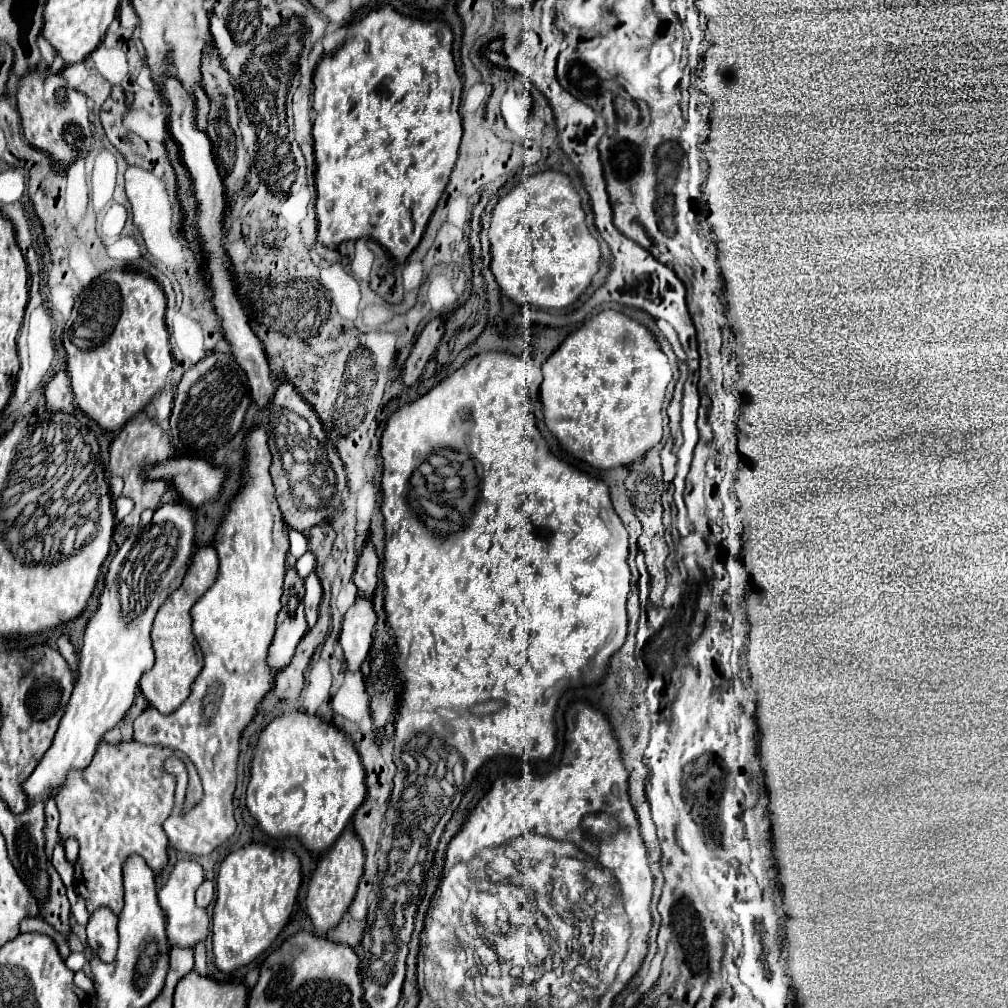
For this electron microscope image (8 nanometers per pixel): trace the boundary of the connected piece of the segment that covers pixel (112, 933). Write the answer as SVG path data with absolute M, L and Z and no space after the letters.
M106 907L94 911L90 917L90 923L86 929L88 945L104 963L112 963L116 957L116 949L118 949L118 929L116 927L118 927L118 917Z

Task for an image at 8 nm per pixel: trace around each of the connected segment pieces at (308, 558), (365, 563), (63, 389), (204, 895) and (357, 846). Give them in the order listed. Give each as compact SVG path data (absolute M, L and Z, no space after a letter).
M306 551L306 553L298 559L298 563L296 563L296 571L298 571L298 575L300 575L302 579L304 579L308 573L312 573L314 567L316 567L316 557L314 557L310 551Z
M366 543L364 545L364 551L362 551L362 557L358 559L358 567L356 567L356 573L354 573L354 585L358 587L358 593L366 599L370 599L376 591L376 585L378 585L378 557L374 553L374 547L372 543Z
M58 371L56 377L46 385L46 405L52 411L68 411L74 409L74 397L70 387L70 377L66 371Z
M206 879L198 887L198 891L196 891L196 901L198 901L200 907L208 907L208 903L212 901L212 897L214 897L214 881L212 879Z
M346 829L338 837L338 841L330 847L330 851L324 853L324 857L316 865L310 885L308 885L306 907L308 907L308 915L310 915L318 935L326 935L326 931L330 931L332 927L336 927L340 923L342 915L348 911L348 907L356 895L362 873L364 873L362 841L358 839L358 835L352 829Z

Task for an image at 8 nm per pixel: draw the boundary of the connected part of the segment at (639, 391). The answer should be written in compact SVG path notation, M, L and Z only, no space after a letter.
M600 311L580 329L570 333L562 345L542 365L544 381L540 399L546 427L568 453L596 469L632 465L662 439L662 401L672 379L672 367L654 335L638 321L620 311Z

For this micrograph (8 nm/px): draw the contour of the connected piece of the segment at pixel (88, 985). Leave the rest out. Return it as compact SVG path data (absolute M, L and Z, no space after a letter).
M78 971L78 973L76 973L74 983L76 983L80 989L84 989L88 995L92 995L92 993L94 993L94 983L92 983L92 979L90 979L84 971Z

